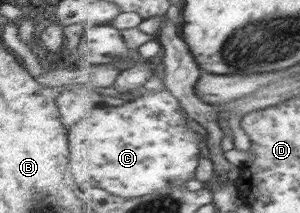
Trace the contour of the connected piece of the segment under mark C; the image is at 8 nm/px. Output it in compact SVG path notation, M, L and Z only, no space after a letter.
M168 90L144 91L137 99L127 101L121 107L101 107L95 115L85 115L73 123L67 131L69 145L69 169L77 171L73 181L79 189L101 187L119 197L143 197L164 191L165 188L181 187L196 177L201 155L201 139L207 140L207 131L190 117L177 97Z

